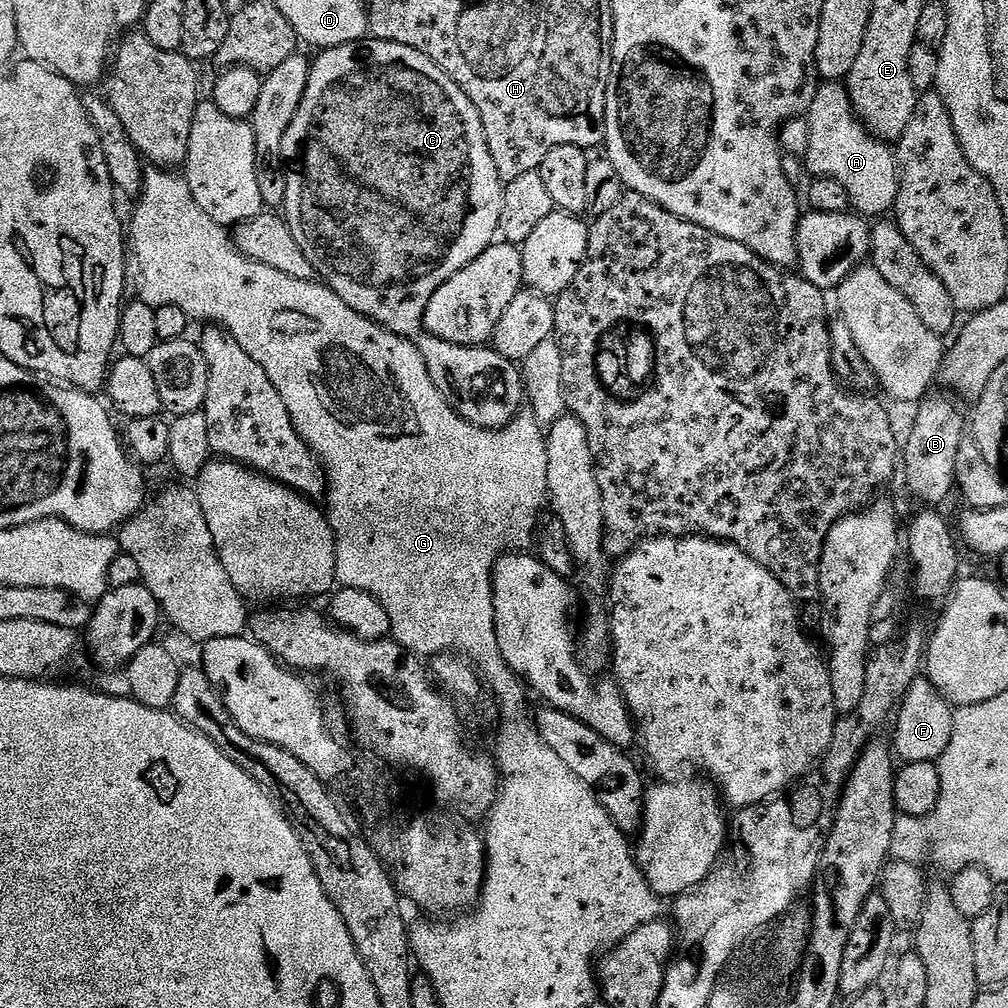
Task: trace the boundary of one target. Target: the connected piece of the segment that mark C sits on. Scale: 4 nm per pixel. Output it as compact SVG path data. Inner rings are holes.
M365 38L354 44L323 49L317 56L320 57L311 61L310 82L306 86L302 106L298 106L298 114L294 114L294 122L290 122L286 138L282 138L280 151L286 165L286 198L282 205L282 215L288 221L290 234L294 234L294 242L302 246L302 254L310 258L310 266L314 266L317 277L332 291L332 295L342 298L350 310L415 343L426 362L430 382L438 386L442 398L446 398L448 405L458 415L479 428L505 428L511 420L521 415L523 408L520 407L525 407L526 404L524 378L517 361L502 358L502 354L488 346L446 342L433 336L424 327L426 306L430 306L430 298L434 298L438 286L442 286L454 273L482 255L497 239L500 230L505 181L500 179L494 158L490 158L490 146L486 142L482 118L474 102L470 102L464 91L434 61L426 58L426 54L398 42Z

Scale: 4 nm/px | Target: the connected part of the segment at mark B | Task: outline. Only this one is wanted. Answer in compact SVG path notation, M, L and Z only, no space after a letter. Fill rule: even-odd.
M929 395L919 401L915 409L916 421L912 424L912 429L908 432L908 441L902 444L902 466L906 468L906 484L911 494L926 506L940 506L950 494L955 491L958 446L966 439L966 416L960 413L960 408L955 404L957 401L951 395L936 396Z

